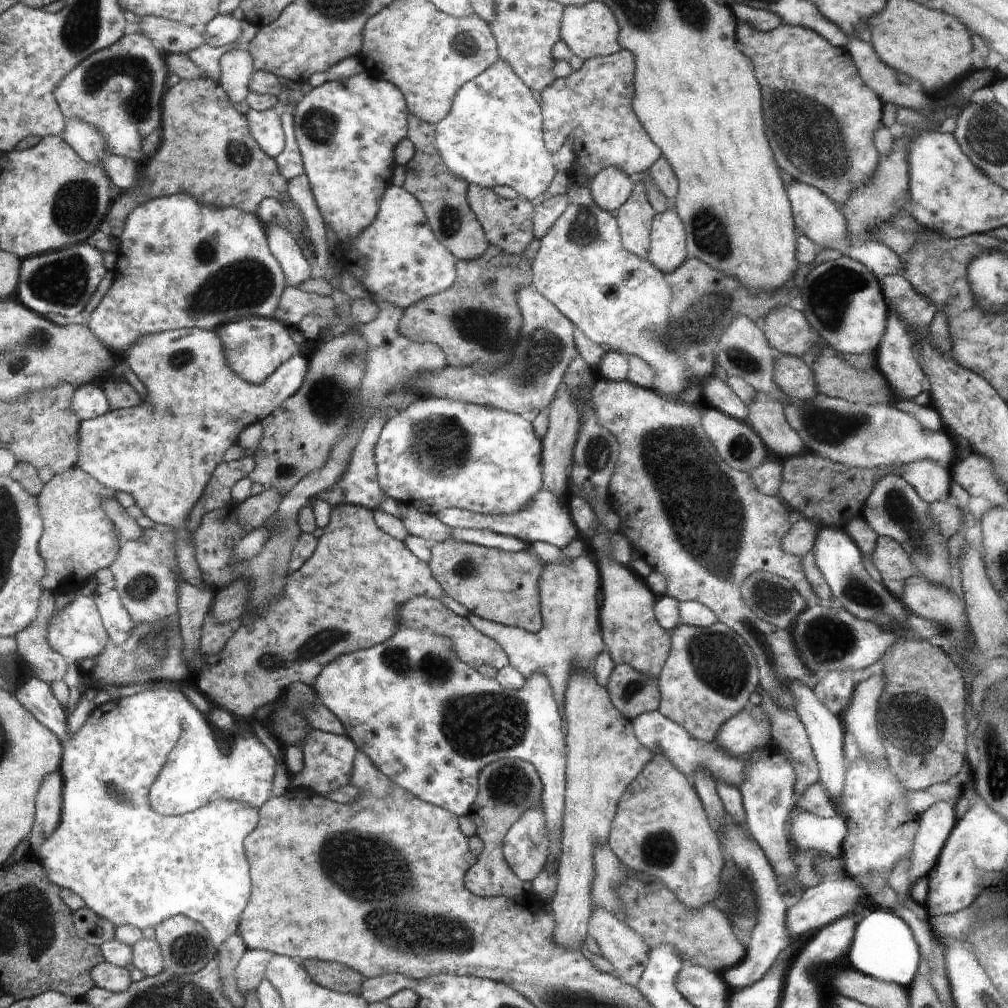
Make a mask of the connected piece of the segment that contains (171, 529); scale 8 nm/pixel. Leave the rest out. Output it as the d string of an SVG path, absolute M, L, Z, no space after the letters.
M155 523L153 527L144 529L141 539L123 541L117 561L111 564L111 570L115 576L115 582L112 585L116 586L122 595L136 626L156 625L160 627L159 623L163 621L180 620L180 590L182 590L182 584L188 582L179 559L180 542L181 532L174 525L166 523Z

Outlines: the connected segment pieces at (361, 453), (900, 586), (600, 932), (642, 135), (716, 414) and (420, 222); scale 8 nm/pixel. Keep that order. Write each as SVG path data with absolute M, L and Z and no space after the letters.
M378 409L377 412L373 414L372 418L370 418L370 422L364 426L364 432L362 432L360 440L358 440L356 448L354 448L352 462L350 462L346 474L344 474L341 480L337 482L337 485L333 486L333 489L316 493L310 498L308 505L312 504L314 501L321 500L326 502L326 504L329 504L331 507L341 504L351 504L357 508L364 507L371 511L379 508L380 502L382 502L382 498L384 498L386 494L380 488L377 481L374 447L378 442L380 431L386 421L387 414L383 413L382 409Z
M878 535L870 560L882 577L883 586L902 601L906 578L916 574L916 566L896 540Z
M606 909L593 911L592 920L589 921L588 935L596 940L602 956L610 961L614 967L614 976L621 979L623 983L637 986L644 976L645 966L649 964L649 945L631 926L628 926L622 918Z
M621 48L608 56L585 60L578 70L573 70L567 77L556 78L552 85L538 92L542 110L546 110L546 146L556 154L564 140L572 138L577 163L577 170L574 168L570 172L567 191L534 206L533 232L538 240L549 234L557 218L569 208L573 198L568 192L570 186L572 189L589 188L593 178L606 167L618 167L635 179L648 172L663 156L633 109L635 72L634 54Z
M704 404L703 413L704 432L730 467L752 473L765 462L766 448L750 426L708 404Z
M394 185L385 190L379 206L380 213L377 214L377 220L343 249L343 258L340 259L342 271L350 270L366 286L371 295L378 295L402 310L407 309L413 302L424 300L452 287L457 280L457 259L432 233L424 207L418 199L414 198L404 186Z

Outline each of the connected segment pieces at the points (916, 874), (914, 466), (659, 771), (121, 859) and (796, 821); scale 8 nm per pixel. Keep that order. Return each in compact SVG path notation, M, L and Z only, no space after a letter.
M936 802L919 817L919 826L910 852L910 886L920 878L925 885L937 866L940 852L956 825L954 806L949 802Z
M922 460L899 468L900 477L908 482L928 505L951 497L950 471L941 464Z
M653 753L652 760L640 776L625 790L617 816L612 822L607 845L624 866L663 882L690 909L702 909L706 904L711 904L714 898L718 898L718 878L720 870L724 868L724 856L720 848L722 844L718 840L720 836L710 822L704 803L690 778L666 756Z
M34 676L31 681L22 683L15 693L17 698L22 701L22 704L40 722L43 722L61 738L65 746L65 758L61 768L66 786L65 805L63 808L63 810L66 810L64 822L58 828L58 832L53 834L37 853L34 853L41 864L46 867L49 877L58 886L76 891L86 900L88 907L94 910L96 914L111 920L117 927L120 925L134 925L141 929L144 928L144 930L148 927L157 928L166 918L172 918L176 914L186 914L186 916L202 922L212 932L212 938L214 938L218 948L222 946L222 942L226 942L226 938L238 934L238 920L240 920L240 914L242 914L242 910L244 910L244 906L246 906L246 902L250 898L248 860L244 856L242 842L258 826L258 820L260 820L258 808L264 805L271 796L272 782L274 782L274 772L277 764L268 748L264 744L260 744L258 739L255 738L255 734L250 728L251 724L248 724L248 718L237 719L235 731L232 732L229 739L231 745L227 748L229 741L212 730L205 719L205 715L199 710L201 702L194 695L185 691L181 685L173 685L171 689L148 690L120 700L111 700L108 703L104 703L92 713L90 720L82 730L73 733L69 727L70 716L68 716L66 706L61 700L58 700L50 683Z
M795 806L786 822L786 836L791 838L796 853L798 849L810 849L840 858L846 833L846 820L839 813L824 818Z

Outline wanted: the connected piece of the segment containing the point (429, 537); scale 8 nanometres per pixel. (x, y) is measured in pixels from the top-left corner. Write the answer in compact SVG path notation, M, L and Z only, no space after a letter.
M404 506L401 510L401 521L408 528L410 535L424 538L430 544L444 542L453 538L450 526L445 526L432 514L423 513L412 506Z

